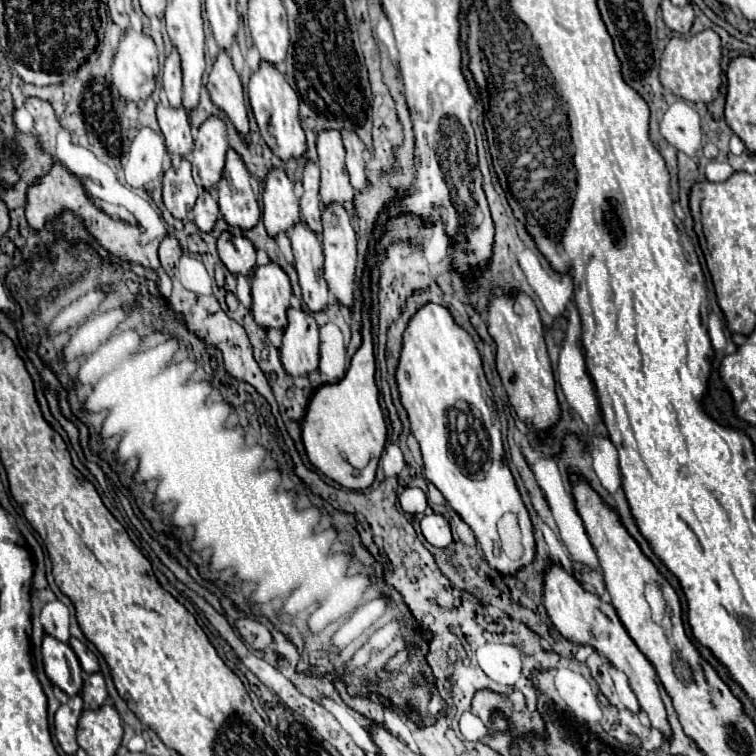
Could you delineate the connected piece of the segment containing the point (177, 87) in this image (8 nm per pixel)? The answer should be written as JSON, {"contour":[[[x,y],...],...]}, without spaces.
{"contour":[[[171,52],[169,58],[165,60],[163,88],[165,88],[165,94],[167,94],[169,106],[179,108],[181,106],[181,96],[183,96],[183,86],[181,86],[181,64],[177,60],[177,52]]]}

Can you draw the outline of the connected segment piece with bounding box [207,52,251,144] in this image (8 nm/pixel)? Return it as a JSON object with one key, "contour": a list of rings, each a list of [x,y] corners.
{"contour":[[[219,52],[213,70],[209,74],[207,90],[211,94],[213,104],[227,114],[227,118],[233,122],[235,130],[243,136],[243,140],[249,144],[249,122],[247,122],[247,110],[245,110],[245,98],[243,88],[237,72],[233,70],[231,58],[227,52]]]}

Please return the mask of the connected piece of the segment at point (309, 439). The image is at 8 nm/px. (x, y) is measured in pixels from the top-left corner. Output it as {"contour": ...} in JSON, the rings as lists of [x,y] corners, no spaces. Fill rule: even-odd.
{"contour":[[[363,340],[361,348],[351,360],[345,378],[337,384],[325,384],[315,390],[303,418],[303,444],[311,464],[327,478],[349,490],[365,490],[375,480],[375,470],[385,446],[385,438],[387,426],[375,384],[373,340]],[[371,439],[373,446],[368,442]]]}

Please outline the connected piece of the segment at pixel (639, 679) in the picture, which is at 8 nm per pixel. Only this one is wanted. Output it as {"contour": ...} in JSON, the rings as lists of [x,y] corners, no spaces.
{"contour":[[[551,566],[545,574],[545,592],[543,592],[543,604],[547,608],[547,614],[555,628],[571,642],[581,646],[593,646],[601,656],[605,656],[617,670],[625,672],[631,690],[635,692],[639,700],[639,708],[647,714],[653,728],[657,728],[665,738],[671,738],[671,726],[667,722],[667,712],[663,706],[663,700],[659,696],[657,686],[657,674],[653,664],[641,654],[641,650],[635,646],[635,642],[629,638],[627,630],[623,628],[621,620],[615,614],[615,608],[611,604],[601,602],[593,592],[585,590],[565,568]]]}

